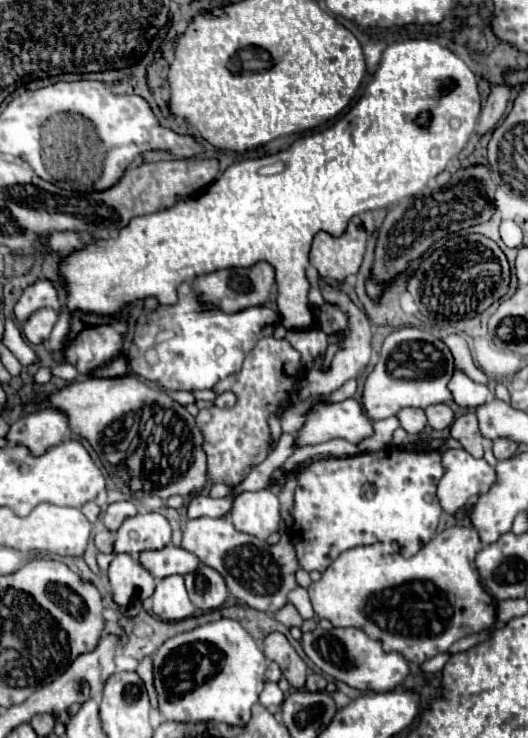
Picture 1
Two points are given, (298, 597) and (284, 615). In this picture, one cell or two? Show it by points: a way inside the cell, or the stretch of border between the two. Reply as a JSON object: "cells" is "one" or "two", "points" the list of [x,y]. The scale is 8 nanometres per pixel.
{"cells":"two","points":[[288,601],[291,602],[297,608],[297,611],[300,613],[301,617],[304,620]]}

